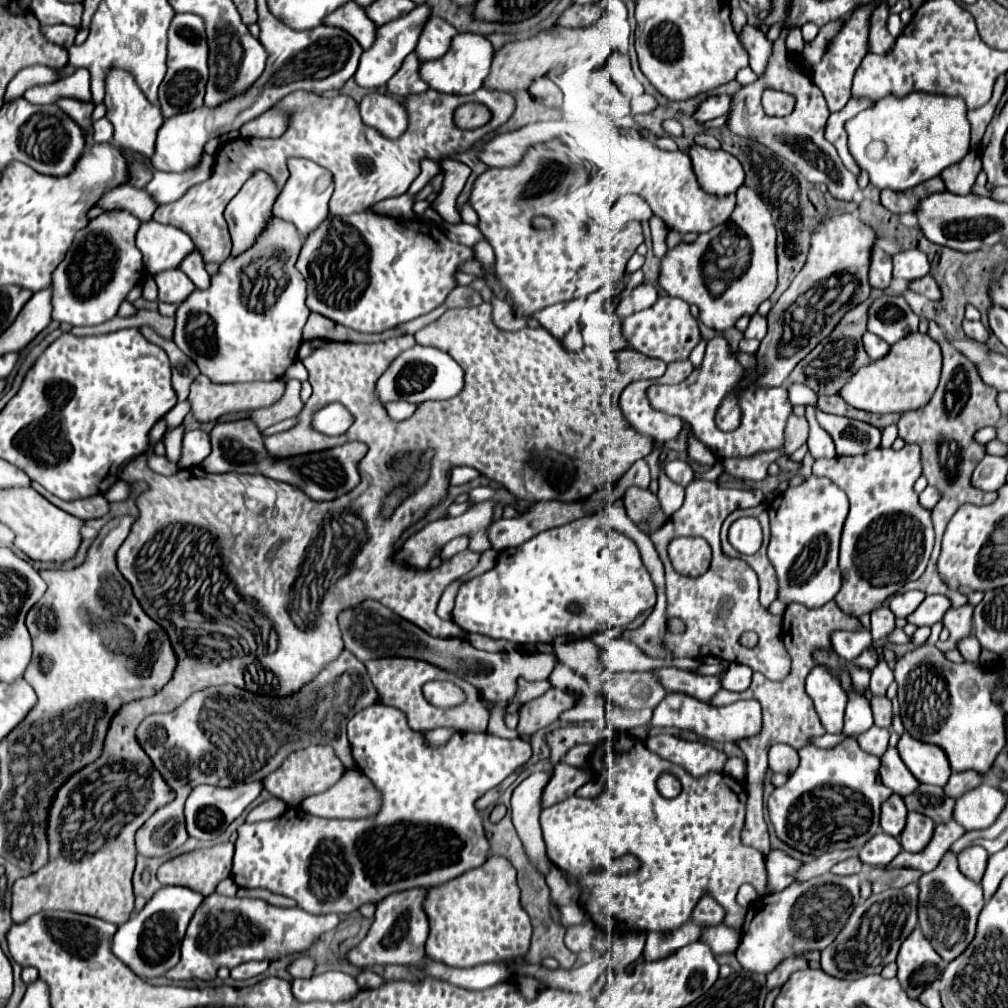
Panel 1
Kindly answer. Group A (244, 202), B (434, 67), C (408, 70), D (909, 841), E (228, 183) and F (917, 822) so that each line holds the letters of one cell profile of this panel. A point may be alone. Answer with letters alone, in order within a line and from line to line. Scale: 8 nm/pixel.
A
B
C
D F
E

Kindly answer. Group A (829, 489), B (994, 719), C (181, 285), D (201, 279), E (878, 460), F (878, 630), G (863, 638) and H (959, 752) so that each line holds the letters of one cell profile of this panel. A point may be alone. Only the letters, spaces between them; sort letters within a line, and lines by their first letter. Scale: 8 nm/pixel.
A
B H
C
D
E
F
G

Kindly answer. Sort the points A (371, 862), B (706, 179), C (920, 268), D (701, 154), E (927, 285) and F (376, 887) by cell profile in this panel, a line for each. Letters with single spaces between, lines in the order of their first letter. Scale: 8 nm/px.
A F
B D
C
E

